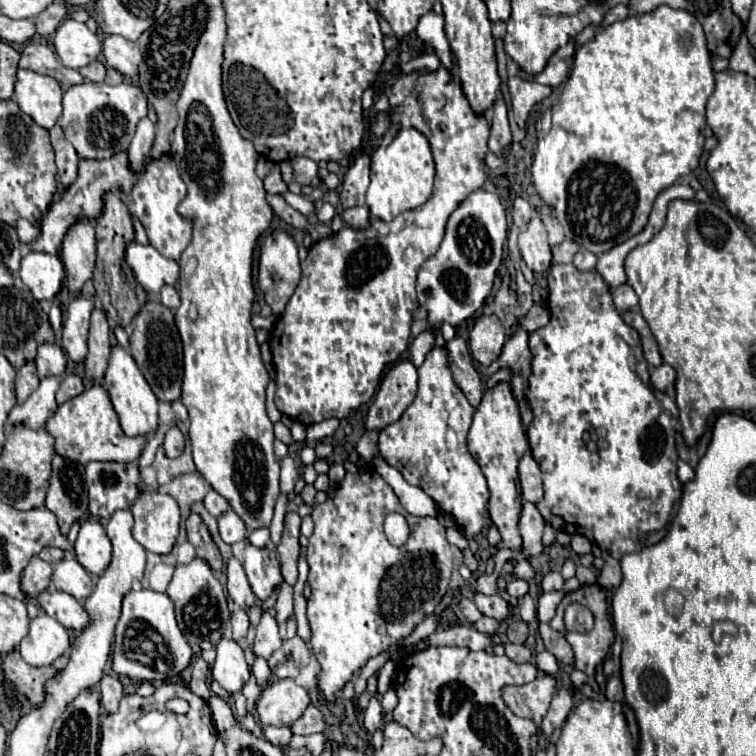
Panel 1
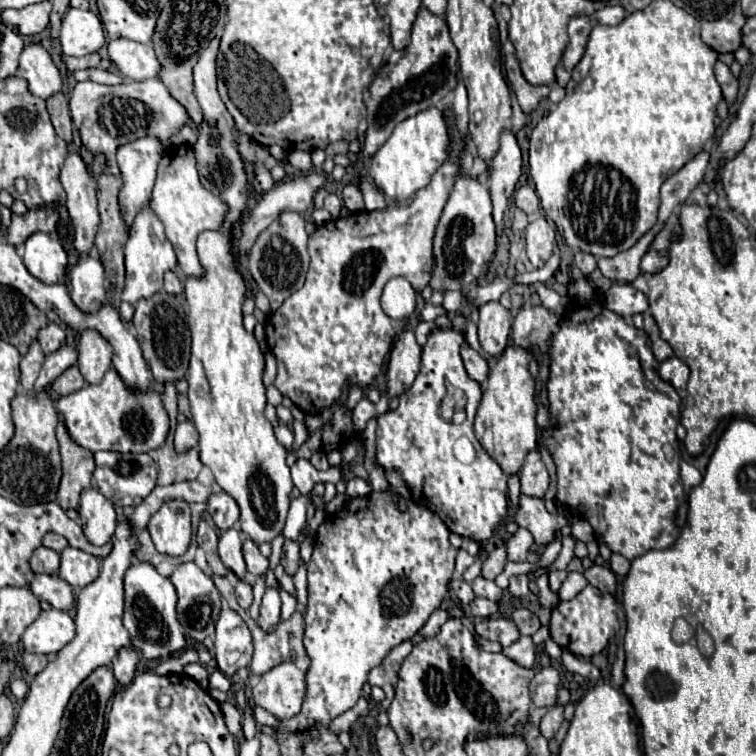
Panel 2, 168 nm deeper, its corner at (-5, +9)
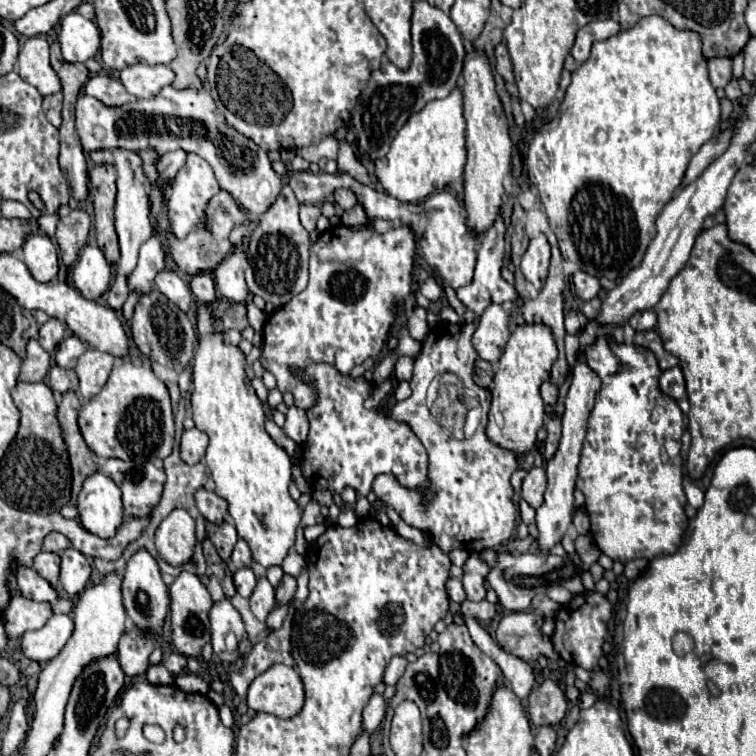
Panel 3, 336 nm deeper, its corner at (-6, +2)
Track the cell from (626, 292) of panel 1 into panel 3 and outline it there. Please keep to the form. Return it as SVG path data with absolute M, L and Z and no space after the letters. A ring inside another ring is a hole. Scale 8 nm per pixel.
M640 311L640 313L632 315L632 319L628 319L628 325L634 331L648 331L656 325L656 313L654 311Z

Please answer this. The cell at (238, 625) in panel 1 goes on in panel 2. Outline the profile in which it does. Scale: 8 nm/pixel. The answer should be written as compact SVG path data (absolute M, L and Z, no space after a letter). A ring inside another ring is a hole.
M239 580L239 584L235 586L235 592L237 592L237 602L241 604L241 608L249 608L251 602L253 602L253 590L251 590L251 584L247 580Z

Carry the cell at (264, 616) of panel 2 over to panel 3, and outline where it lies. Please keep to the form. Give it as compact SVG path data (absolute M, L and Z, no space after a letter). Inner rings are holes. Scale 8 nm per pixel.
M266 577L258 579L258 585L256 585L256 589L254 589L252 597L250 597L250 609L256 615L256 619L262 621L262 623L266 623L266 617L274 609L274 603L276 603L276 599L274 599L274 587L268 583Z

